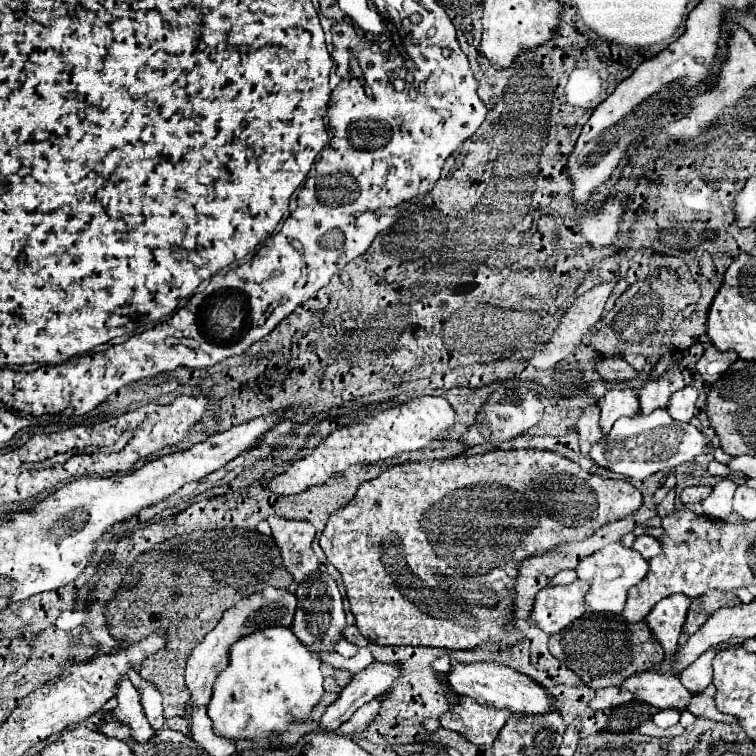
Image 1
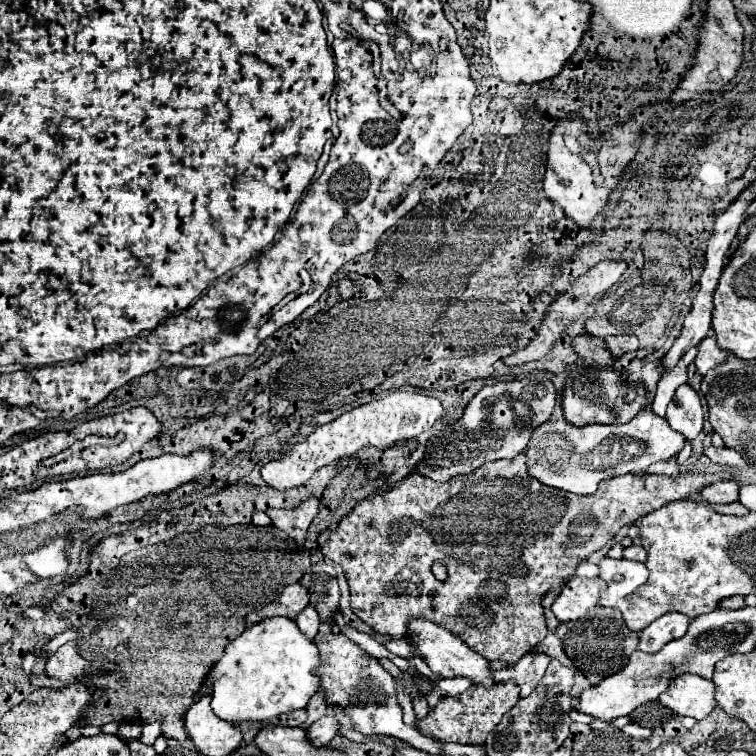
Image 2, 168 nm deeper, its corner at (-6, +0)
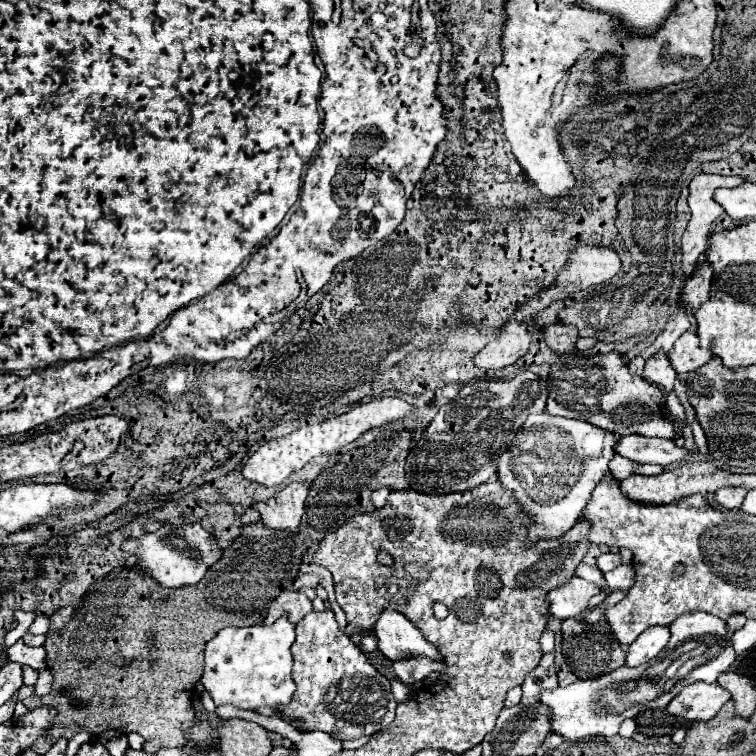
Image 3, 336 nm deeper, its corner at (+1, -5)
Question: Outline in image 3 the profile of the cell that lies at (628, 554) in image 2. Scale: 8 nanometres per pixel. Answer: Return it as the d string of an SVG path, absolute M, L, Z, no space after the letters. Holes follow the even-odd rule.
M606 552L606 554L602 554L602 556L598 558L598 568L600 568L602 572L614 570L614 568L616 568L616 566L620 566L620 564L622 564L622 558L620 558L620 554Z

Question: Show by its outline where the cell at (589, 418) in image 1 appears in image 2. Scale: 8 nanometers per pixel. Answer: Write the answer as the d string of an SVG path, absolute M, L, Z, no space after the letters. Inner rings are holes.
M593 363L593 365L583 365L577 369L571 369L567 373L567 381L563 387L563 399L561 399L563 417L575 425L627 423L639 411L643 411L649 403L647 395L643 395L643 385L637 385L637 391L639 391L639 399L635 399L635 403L627 403L623 399L623 395L627 393L627 381L613 367L599 367Z

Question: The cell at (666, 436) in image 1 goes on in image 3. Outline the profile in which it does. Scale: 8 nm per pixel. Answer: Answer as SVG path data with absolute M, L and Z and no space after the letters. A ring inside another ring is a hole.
M532 414L520 428L520 432L514 436L508 450L498 460L498 478L504 484L504 488L512 490L522 504L524 510L528 510L530 516L534 516L536 524L528 532L528 544L534 544L540 538L560 538L572 524L582 516L596 484L610 472L608 464L614 458L614 444L620 440L612 432L604 432L602 428L596 428L584 420L570 420L570 418L558 418L550 414Z

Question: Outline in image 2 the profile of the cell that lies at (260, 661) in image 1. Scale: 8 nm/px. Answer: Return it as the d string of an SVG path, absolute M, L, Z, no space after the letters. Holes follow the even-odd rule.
M275 617L275 619L255 623L249 629L245 629L239 637L235 637L225 647L225 655L217 661L215 671L211 675L211 679L213 679L211 707L213 707L215 715L219 715L221 719L225 719L229 723L265 721L269 717L275 717L275 715L281 715L281 713L287 713L293 709L305 709L317 689L319 677L315 677L311 673L311 669L315 669L317 665L319 665L319 653L317 653L315 643L299 631L299 627L293 619Z

